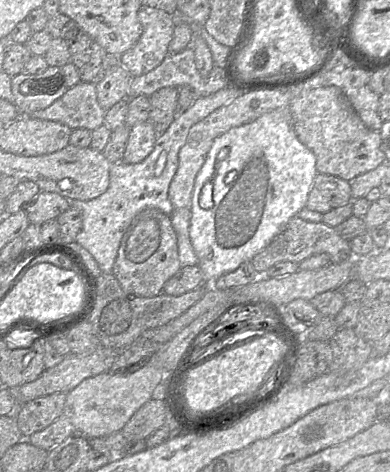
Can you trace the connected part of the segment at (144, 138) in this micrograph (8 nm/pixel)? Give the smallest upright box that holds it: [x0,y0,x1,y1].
[122,120,157,163]

